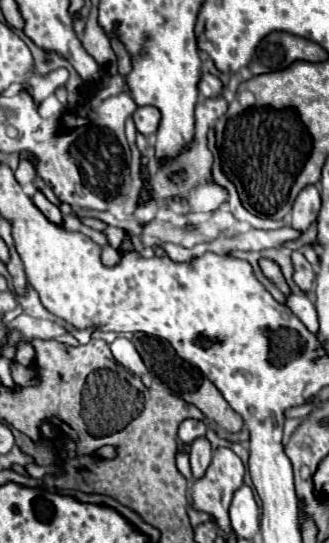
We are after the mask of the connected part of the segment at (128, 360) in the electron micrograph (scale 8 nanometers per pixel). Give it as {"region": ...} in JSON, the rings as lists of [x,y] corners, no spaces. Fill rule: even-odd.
{"region":[[[118,337],[114,343],[110,343],[110,351],[114,355],[114,359],[124,365],[128,371],[136,373],[136,375],[144,375],[146,373],[146,365],[142,361],[142,357],[138,355],[136,347],[132,345],[130,339],[126,337]]]}

